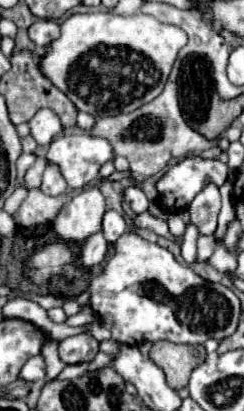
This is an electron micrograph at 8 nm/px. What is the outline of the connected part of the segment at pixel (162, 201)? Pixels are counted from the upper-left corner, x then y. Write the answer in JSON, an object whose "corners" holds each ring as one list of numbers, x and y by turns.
{"corners":[[189,155,183,161,169,167,167,173,161,179,157,179,157,203,167,213,179,213,187,209,187,205,203,189,207,179,213,179,215,183,225,183,227,173,227,163,219,159]]}

